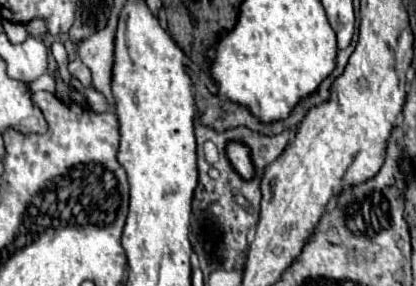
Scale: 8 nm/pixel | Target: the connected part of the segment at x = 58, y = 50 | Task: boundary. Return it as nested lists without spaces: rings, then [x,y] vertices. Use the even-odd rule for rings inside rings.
[[[52,43],[52,55],[54,55],[56,63],[58,63],[60,77],[62,77],[64,81],[68,81],[68,77],[70,77],[70,73],[68,73],[68,53],[66,53],[64,45],[62,45],[62,43]]]

